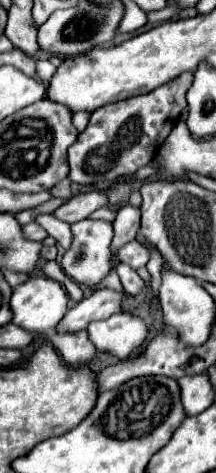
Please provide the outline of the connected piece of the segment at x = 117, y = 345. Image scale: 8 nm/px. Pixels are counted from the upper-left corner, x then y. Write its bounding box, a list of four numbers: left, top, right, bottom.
[88,313,148,361]

